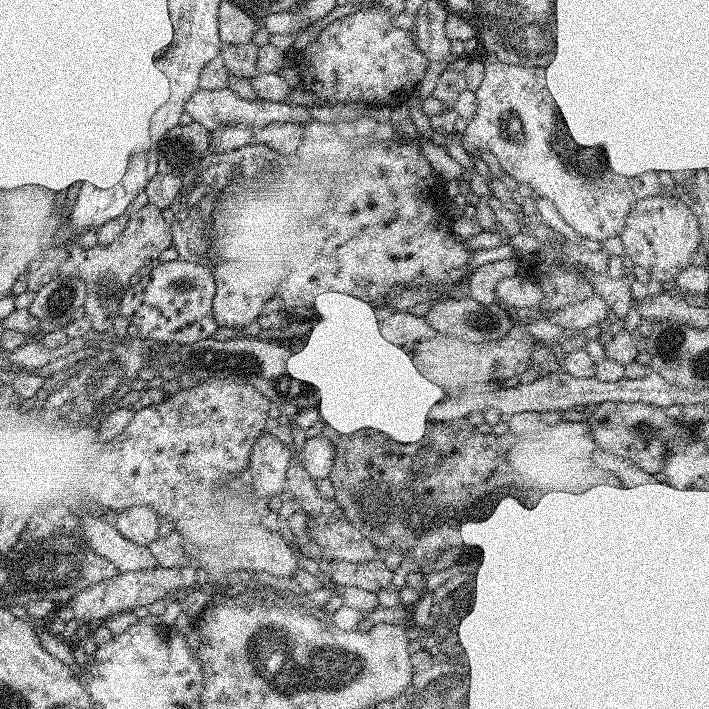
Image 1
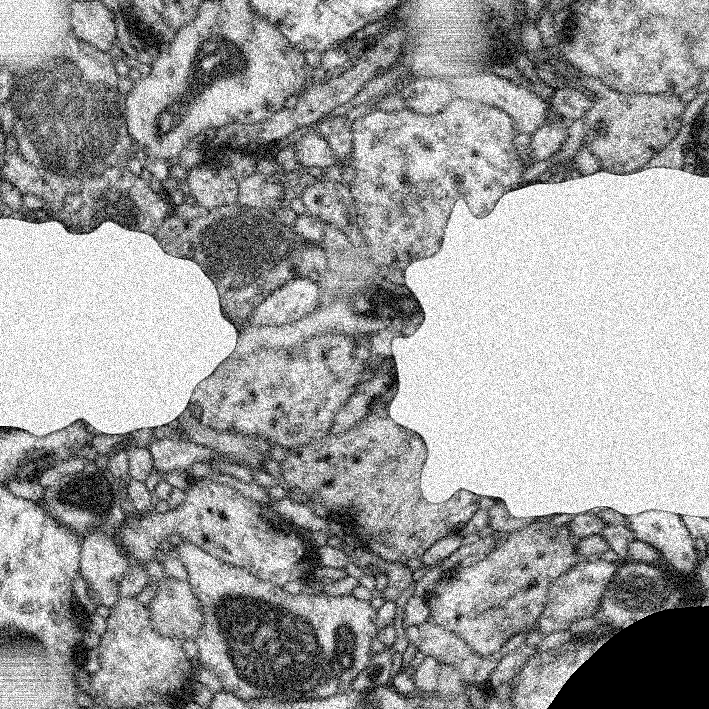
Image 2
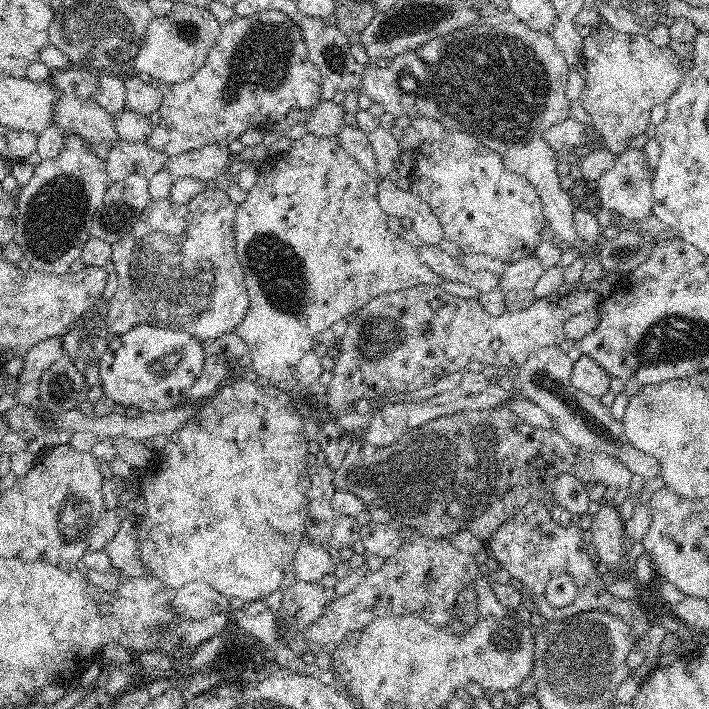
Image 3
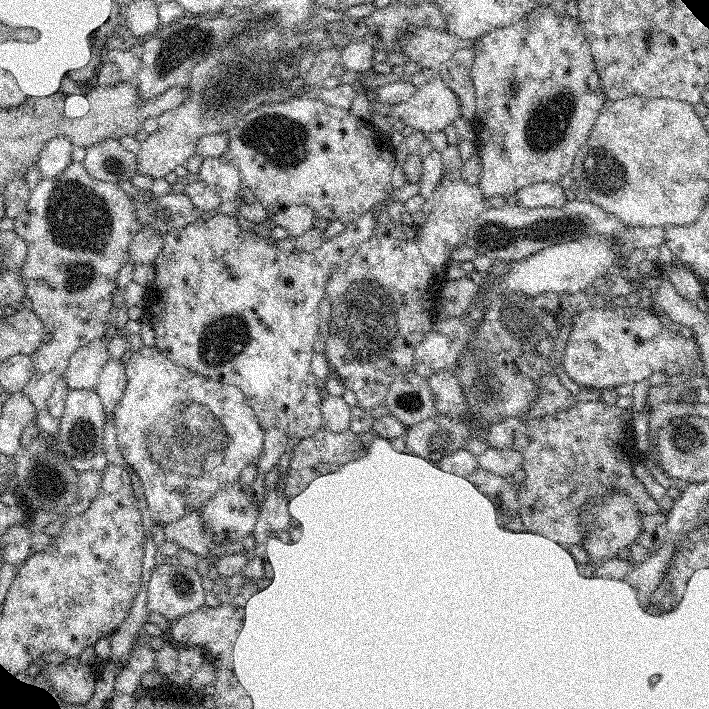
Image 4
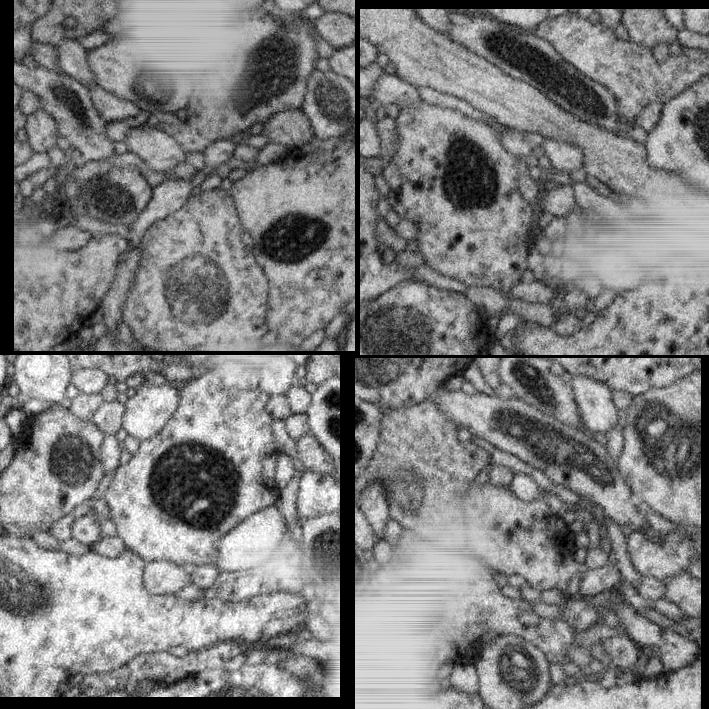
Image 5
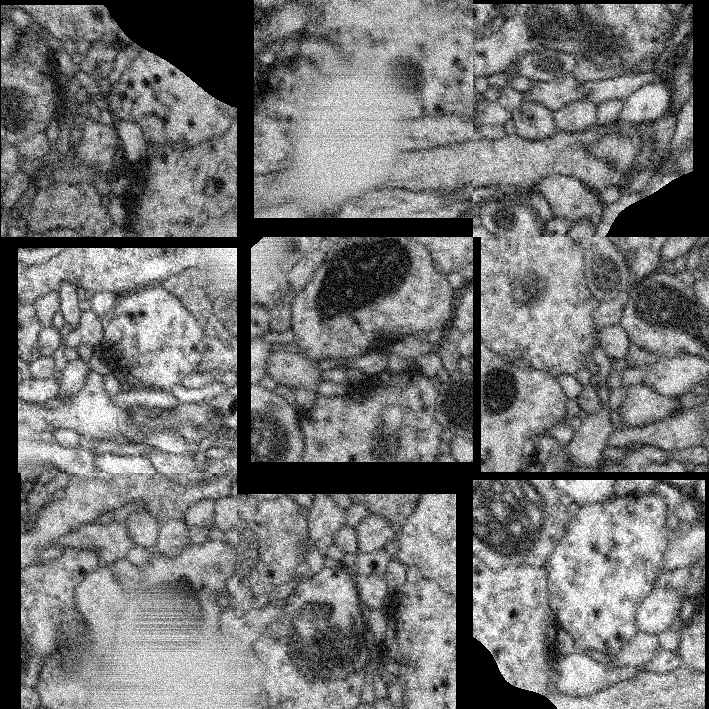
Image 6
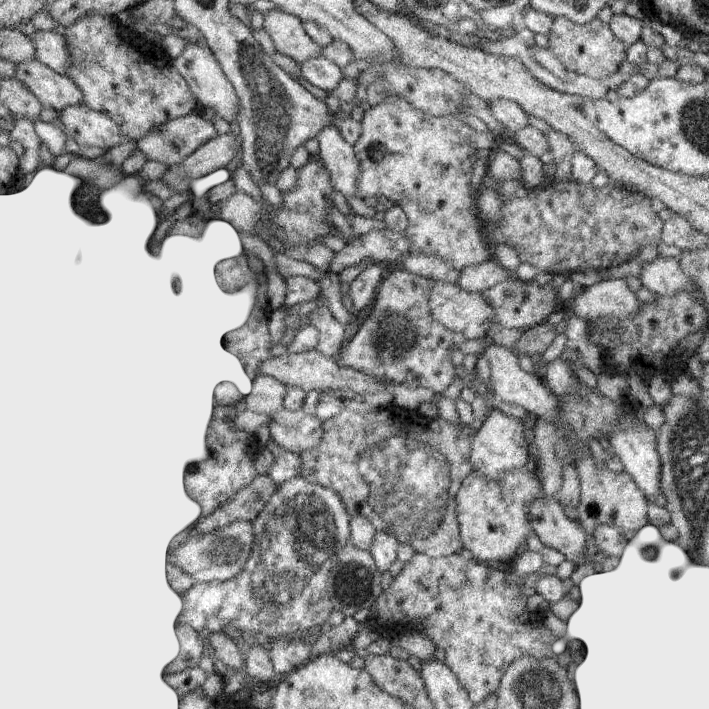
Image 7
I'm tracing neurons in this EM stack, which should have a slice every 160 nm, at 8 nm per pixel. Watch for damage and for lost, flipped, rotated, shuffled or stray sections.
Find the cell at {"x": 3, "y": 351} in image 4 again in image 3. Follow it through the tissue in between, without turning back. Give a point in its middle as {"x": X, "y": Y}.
{"x": 141, "y": 97}

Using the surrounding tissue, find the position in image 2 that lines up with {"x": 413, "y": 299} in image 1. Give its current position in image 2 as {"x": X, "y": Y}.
{"x": 315, "y": 445}

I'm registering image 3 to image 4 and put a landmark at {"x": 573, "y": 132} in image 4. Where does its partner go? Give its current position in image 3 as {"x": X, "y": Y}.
{"x": 666, "y": 366}

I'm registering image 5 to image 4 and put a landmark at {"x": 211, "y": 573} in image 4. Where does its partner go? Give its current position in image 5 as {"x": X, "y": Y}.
{"x": 82, "y": 383}

